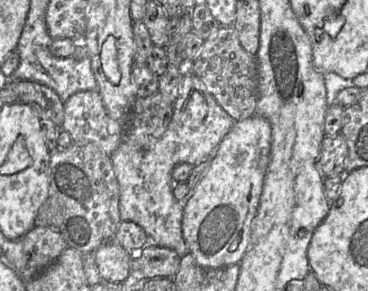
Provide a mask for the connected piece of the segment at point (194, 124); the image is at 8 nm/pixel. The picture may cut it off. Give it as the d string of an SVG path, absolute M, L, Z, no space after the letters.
M183 61L183 69L185 73L173 104L172 118L161 138L150 149L144 149L138 143L127 143L122 129L122 140L111 155L119 185L121 221L138 224L149 236L150 243L172 249L180 258L189 249L182 235L184 207L173 195L172 169L179 163L195 166L205 160L236 122L192 73L191 62Z

